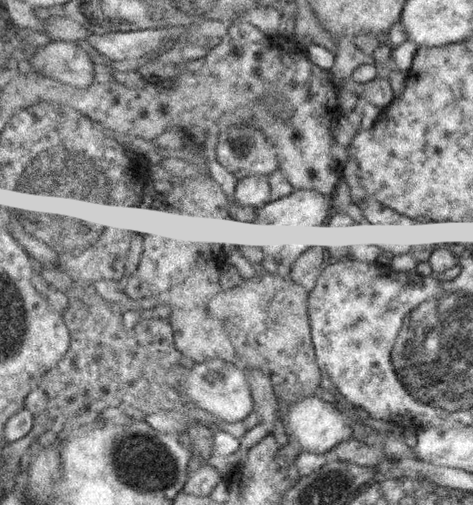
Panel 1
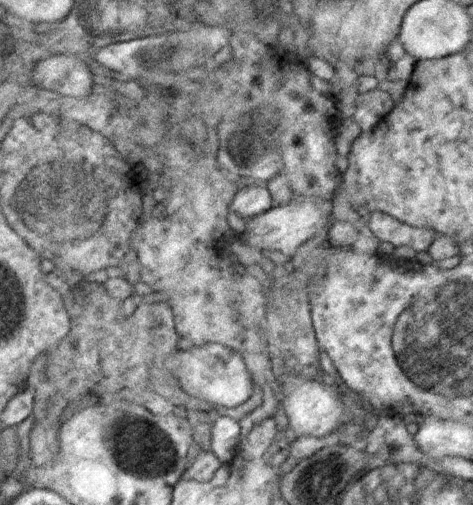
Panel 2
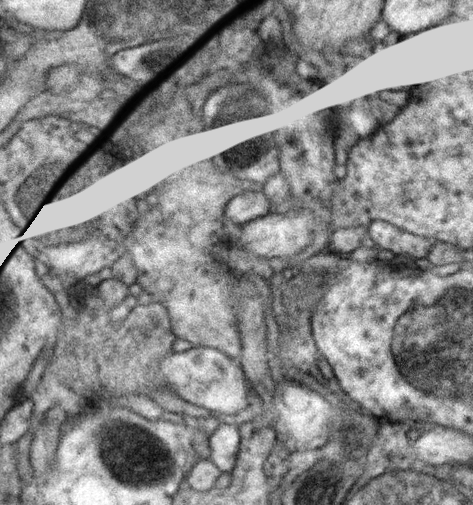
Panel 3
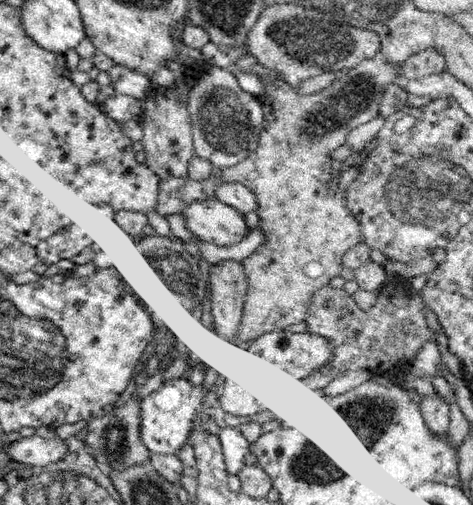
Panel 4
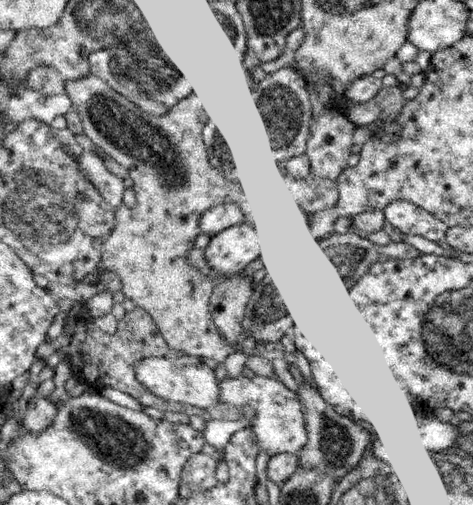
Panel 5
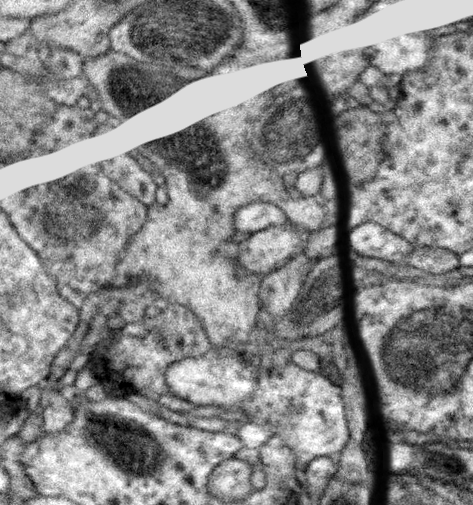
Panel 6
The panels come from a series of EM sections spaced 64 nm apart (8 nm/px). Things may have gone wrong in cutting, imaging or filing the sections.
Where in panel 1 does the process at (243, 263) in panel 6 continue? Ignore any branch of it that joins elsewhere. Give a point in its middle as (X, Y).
(287, 219)

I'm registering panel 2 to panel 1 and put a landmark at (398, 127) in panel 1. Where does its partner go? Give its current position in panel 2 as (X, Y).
(398, 135)

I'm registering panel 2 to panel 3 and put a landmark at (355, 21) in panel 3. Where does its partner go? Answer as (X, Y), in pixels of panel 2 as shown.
(370, 42)

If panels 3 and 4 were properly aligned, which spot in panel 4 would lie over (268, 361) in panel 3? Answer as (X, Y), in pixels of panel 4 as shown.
(195, 362)

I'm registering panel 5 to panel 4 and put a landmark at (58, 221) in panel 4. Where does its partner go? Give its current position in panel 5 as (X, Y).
(426, 203)

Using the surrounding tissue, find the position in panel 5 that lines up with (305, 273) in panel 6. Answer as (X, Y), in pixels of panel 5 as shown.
(258, 279)

